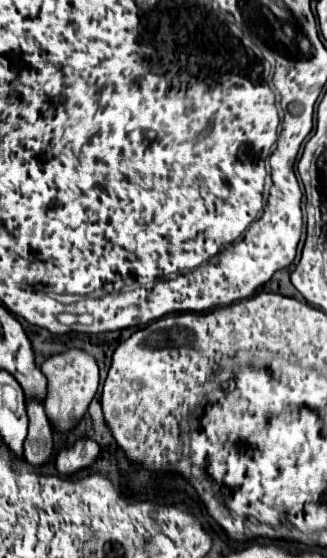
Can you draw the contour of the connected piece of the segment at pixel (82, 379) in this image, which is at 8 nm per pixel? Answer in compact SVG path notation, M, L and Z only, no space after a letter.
M67 349L63 353L45 359L41 371L47 377L47 397L43 401L45 413L55 423L57 431L67 431L81 419L81 415L87 411L91 399L97 393L97 385L99 385L97 361L81 349Z

